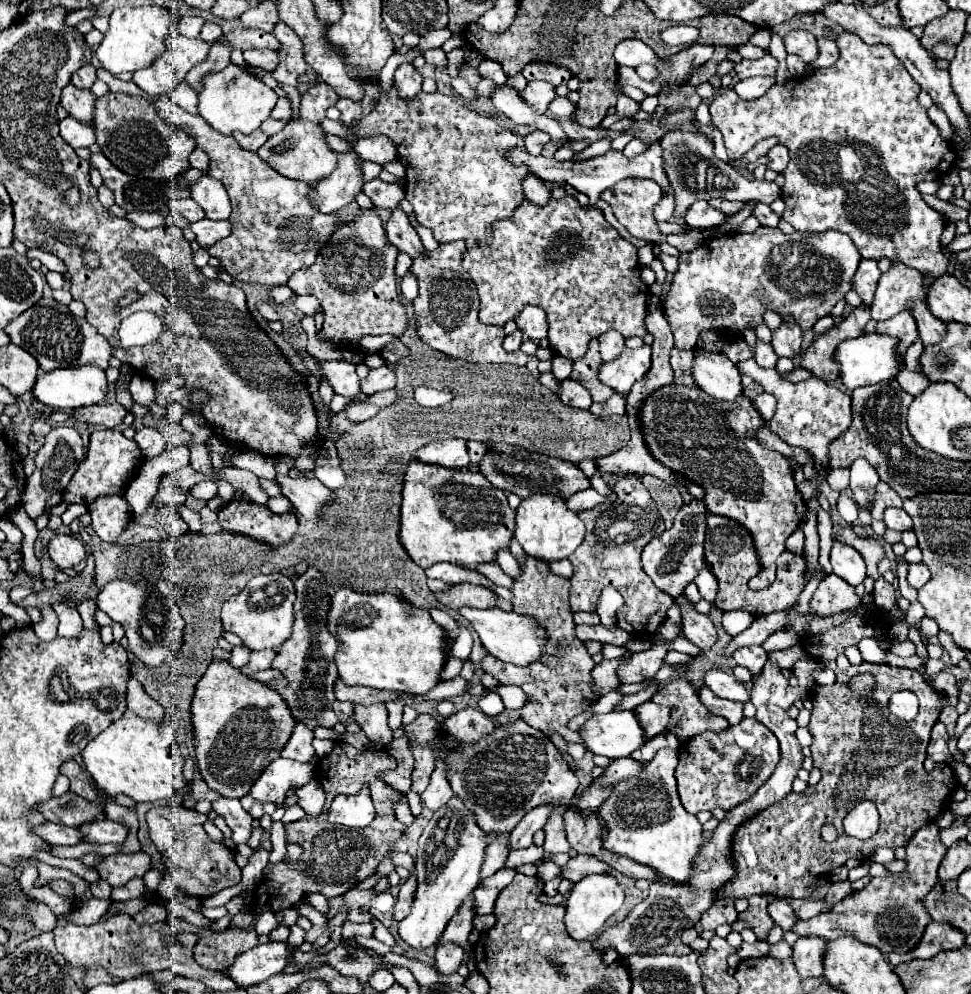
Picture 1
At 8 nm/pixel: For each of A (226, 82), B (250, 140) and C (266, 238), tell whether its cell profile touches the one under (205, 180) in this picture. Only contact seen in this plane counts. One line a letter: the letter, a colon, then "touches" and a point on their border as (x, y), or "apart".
A: apart
B: apart
C: touches (225, 190)

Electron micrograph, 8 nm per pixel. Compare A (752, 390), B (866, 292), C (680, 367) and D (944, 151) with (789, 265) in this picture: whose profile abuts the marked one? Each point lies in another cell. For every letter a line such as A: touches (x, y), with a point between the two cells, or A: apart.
A: apart
B: touches (854, 273)
C: touches (682, 349)
D: touches (837, 231)

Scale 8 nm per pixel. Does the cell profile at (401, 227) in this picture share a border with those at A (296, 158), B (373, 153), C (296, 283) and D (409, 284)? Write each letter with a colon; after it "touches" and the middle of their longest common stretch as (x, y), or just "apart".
A: apart
B: apart
C: touches (388, 240)
D: apart

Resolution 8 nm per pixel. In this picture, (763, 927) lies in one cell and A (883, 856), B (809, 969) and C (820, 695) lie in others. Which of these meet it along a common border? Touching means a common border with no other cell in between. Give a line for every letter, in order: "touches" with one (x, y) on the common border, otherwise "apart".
A: apart
B: apart
C: touches (759, 895)

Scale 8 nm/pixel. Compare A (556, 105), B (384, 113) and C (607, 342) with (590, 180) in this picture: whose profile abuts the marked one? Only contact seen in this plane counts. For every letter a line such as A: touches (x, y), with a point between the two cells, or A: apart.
A: apart
B: touches (515, 164)
C: apart

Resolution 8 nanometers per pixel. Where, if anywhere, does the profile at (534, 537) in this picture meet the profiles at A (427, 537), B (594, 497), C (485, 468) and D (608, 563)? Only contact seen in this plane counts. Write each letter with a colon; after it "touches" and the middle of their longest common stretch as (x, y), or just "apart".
A: touches (515, 523)
B: touches (568, 507)
C: touches (544, 493)
D: touches (583, 536)

